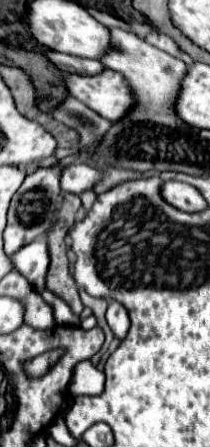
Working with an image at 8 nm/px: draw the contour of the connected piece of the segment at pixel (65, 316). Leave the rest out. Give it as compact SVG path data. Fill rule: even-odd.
M43 290L43 300L53 308L53 318L55 318L55 322L57 322L57 326L61 324L65 324L65 326L77 326L79 324L79 316L77 314L73 314L71 312L71 308L59 298L59 296L55 296L53 292L49 292L49 290Z

